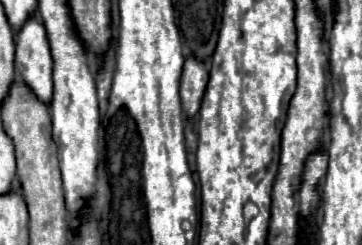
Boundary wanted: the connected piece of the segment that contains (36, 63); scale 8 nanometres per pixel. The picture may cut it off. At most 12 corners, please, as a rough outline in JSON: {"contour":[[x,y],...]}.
{"contour":[[30,18],[16,38],[16,76],[48,106],[52,56]]}

